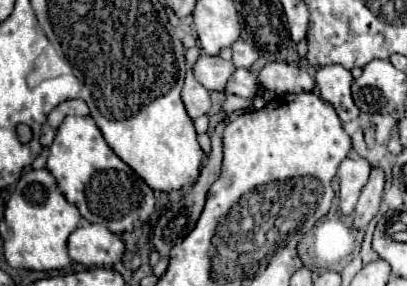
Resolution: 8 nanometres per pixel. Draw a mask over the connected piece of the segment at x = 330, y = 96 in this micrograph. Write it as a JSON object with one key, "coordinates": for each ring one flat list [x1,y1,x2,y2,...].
{"coordinates":[[341,64,321,66,315,74,317,90,325,102,329,102,341,120,353,120,359,116,357,106,351,98,353,76]]}

